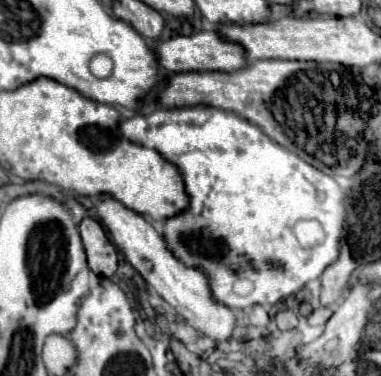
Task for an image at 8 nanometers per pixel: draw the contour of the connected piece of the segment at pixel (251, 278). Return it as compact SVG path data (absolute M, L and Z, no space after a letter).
M205 105L171 111L155 109L121 121L119 131L129 141L155 147L181 171L191 203L187 211L165 221L165 241L185 265L205 265L215 301L237 311L255 303L273 305L297 293L307 281L321 277L325 267L337 261L341 227L345 225L343 189L333 177L273 143L243 117Z

